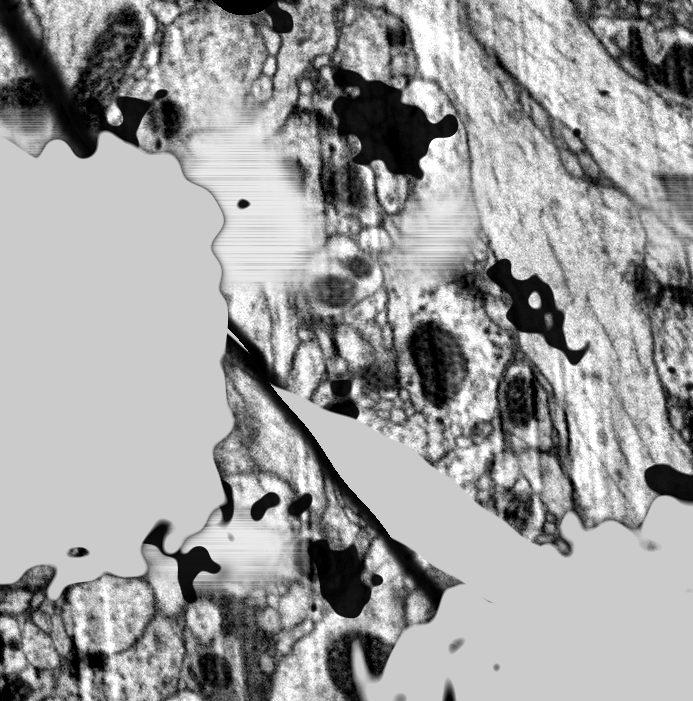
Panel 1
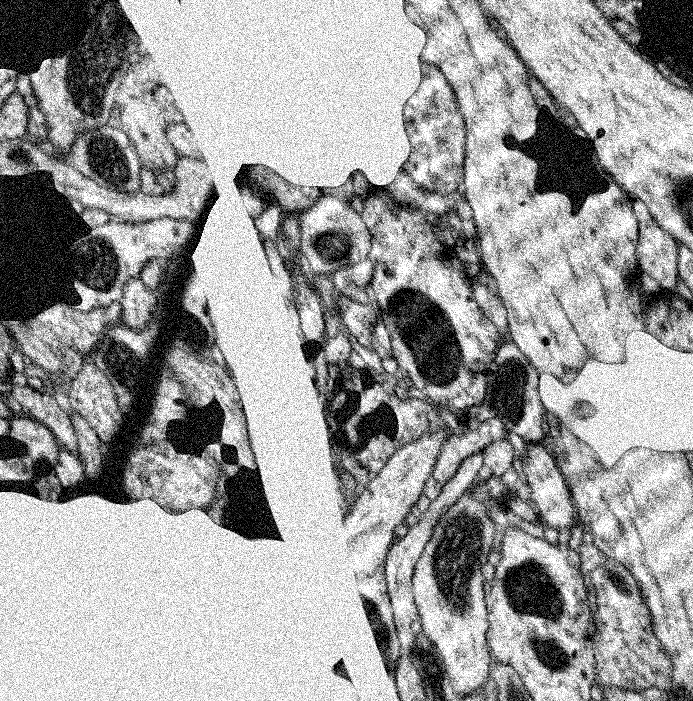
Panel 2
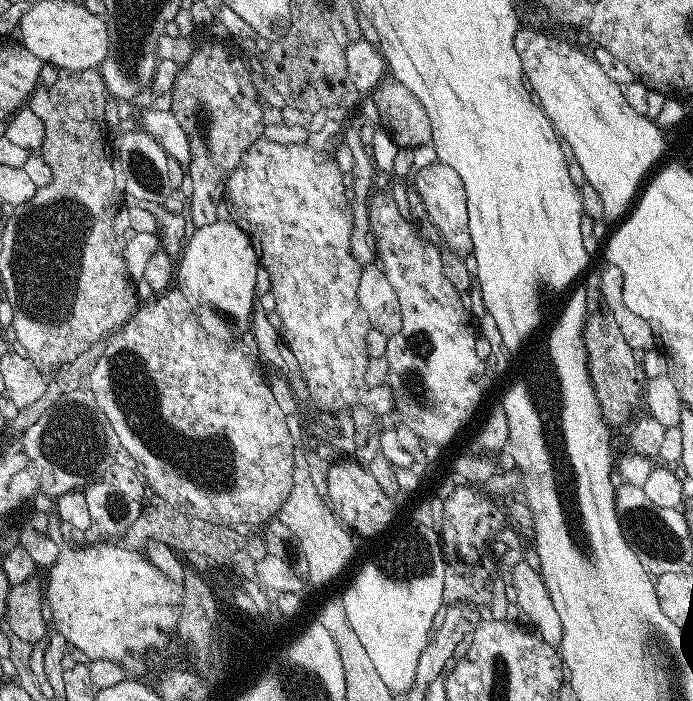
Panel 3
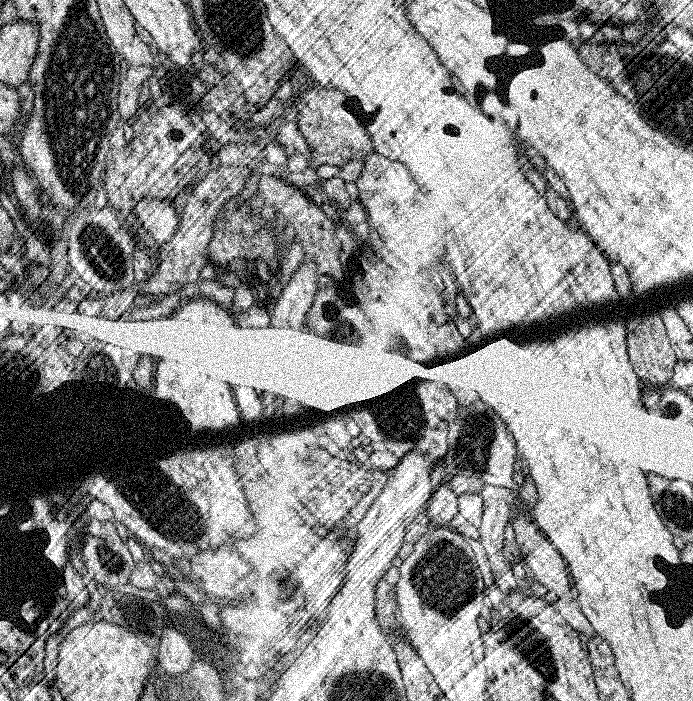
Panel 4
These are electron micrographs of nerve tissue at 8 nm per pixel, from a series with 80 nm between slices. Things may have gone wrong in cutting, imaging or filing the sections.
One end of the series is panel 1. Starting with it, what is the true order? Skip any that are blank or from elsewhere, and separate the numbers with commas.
1, 2, 4, 3

